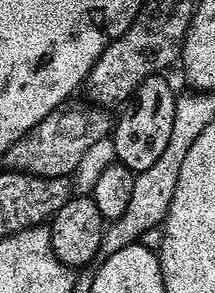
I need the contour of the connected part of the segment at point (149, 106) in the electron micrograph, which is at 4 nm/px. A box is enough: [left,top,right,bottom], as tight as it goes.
[113,74,176,174]

